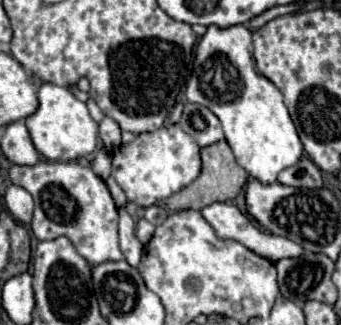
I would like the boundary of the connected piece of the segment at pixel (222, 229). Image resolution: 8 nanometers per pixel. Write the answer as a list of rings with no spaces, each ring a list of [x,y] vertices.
[[[230,202],[210,204],[202,208],[202,216],[212,224],[218,238],[238,240],[240,244],[244,244],[252,252],[258,252],[270,262],[278,262],[278,260],[294,258],[302,254],[302,248],[296,242],[254,226],[248,220],[248,216],[244,216]]]

